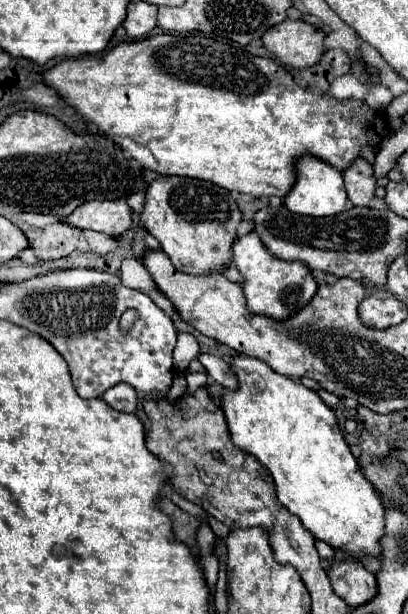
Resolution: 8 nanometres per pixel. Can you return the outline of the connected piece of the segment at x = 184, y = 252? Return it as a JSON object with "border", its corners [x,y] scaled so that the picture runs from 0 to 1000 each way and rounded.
{"border":[[[400,287],[380,293],[360,306],[346,355],[360,378],[395,394],[395,404],[419,420],[424,433],[473,450],[542,443],[561,433],[571,420],[566,401],[581,391],[581,368],[596,358],[561,309],[449,287]]]}

